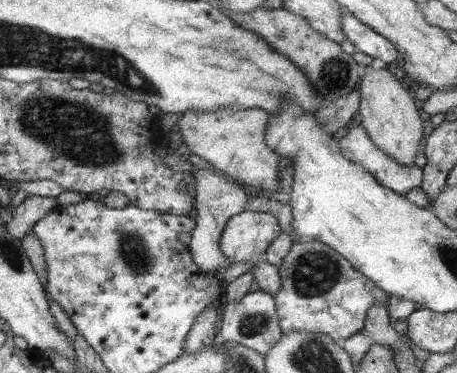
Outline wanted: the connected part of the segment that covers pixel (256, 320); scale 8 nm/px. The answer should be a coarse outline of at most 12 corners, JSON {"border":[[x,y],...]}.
{"border":[[257,288],[222,302],[213,345],[235,341],[259,354],[283,334],[275,303]]}

